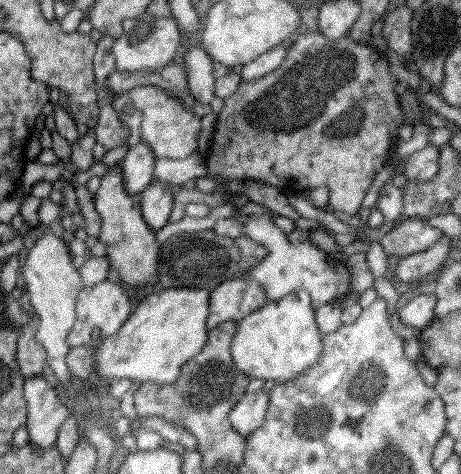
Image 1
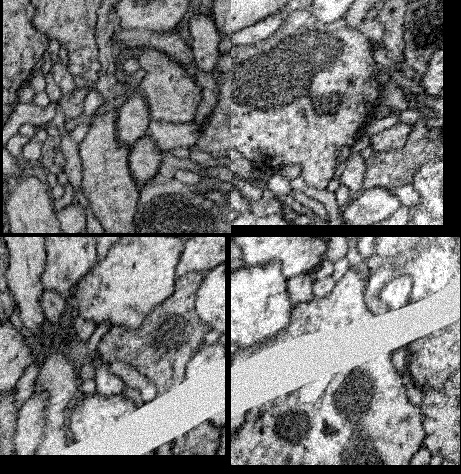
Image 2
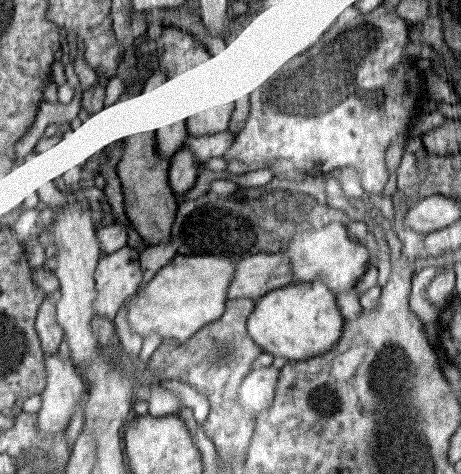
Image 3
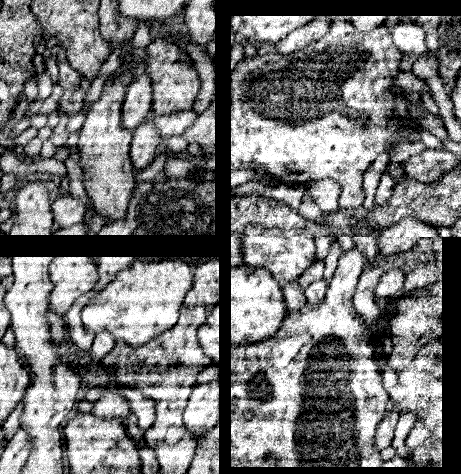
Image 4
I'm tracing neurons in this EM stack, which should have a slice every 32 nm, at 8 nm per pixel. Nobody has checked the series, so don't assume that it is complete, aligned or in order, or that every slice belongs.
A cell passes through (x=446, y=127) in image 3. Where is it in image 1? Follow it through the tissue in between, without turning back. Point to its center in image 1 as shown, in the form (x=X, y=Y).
(x=419, y=167)

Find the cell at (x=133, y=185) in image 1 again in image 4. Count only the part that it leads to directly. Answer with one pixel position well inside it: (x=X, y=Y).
(x=139, y=97)

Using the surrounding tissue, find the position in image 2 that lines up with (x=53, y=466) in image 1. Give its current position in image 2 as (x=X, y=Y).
(x=9, y=403)

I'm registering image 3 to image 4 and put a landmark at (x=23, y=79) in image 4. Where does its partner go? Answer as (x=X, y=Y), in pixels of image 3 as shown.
(x=43, y=86)

